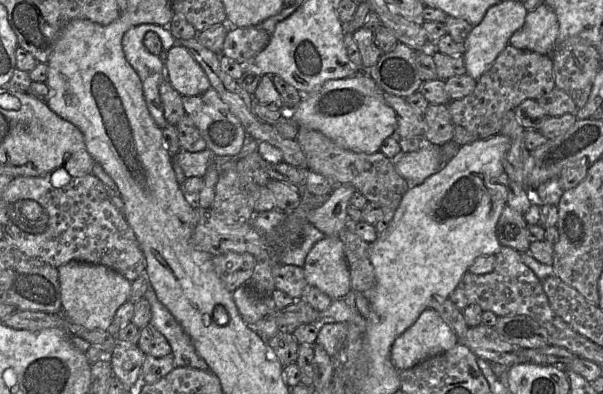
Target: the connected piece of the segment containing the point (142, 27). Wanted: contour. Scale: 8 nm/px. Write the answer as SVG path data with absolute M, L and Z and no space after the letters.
M140 24L129 29L123 36L124 55L142 82L144 99L149 113L158 127L163 129L168 122L160 97L160 86L166 78L164 58L153 55L143 43L147 32L155 32L161 39L163 51L168 52L177 44L168 27L154 24Z

